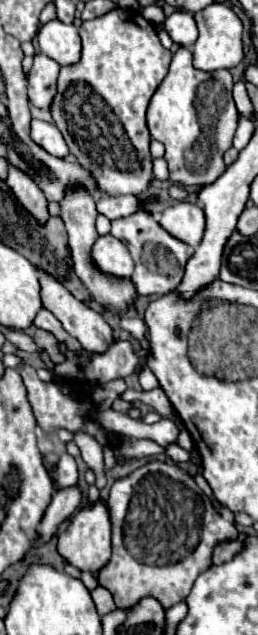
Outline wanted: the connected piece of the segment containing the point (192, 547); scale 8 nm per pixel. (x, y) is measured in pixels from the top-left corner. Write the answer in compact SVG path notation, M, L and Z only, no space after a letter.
M152 460L140 468L136 468L126 478L120 478L110 488L108 498L110 518L112 518L112 558L110 562L98 572L98 582L108 588L114 596L118 608L134 606L142 596L158 598L164 608L182 602L198 578L212 564L212 550L218 542L236 540L238 530L234 524L226 522L216 508L212 506L210 498L198 488L194 478L184 472L178 464Z

